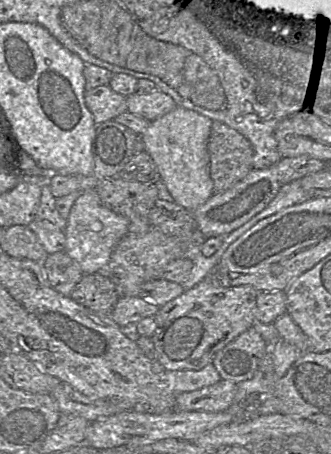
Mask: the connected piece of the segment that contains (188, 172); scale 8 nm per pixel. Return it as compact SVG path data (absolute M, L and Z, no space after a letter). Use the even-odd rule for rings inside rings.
M176 106L175 109L150 122L140 136L144 151L149 154L173 202L193 212L213 194L207 149L212 120L196 111Z

